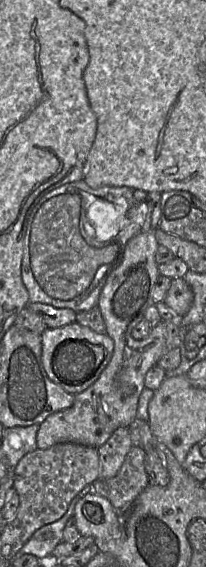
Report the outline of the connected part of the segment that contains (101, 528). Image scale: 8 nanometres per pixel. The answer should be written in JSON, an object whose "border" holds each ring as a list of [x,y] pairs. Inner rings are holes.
{"border":[[[84,491],[78,497],[73,519],[82,536],[93,537],[99,548],[103,543],[120,536],[121,518],[108,499]]]}

